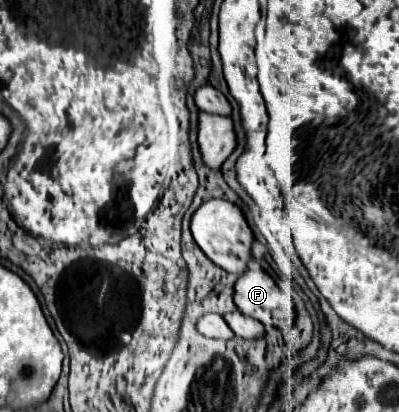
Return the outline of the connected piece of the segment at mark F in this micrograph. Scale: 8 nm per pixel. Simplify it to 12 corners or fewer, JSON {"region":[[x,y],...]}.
{"region":[[246,270],[234,302],[244,316],[292,328],[296,308],[264,270]]}

